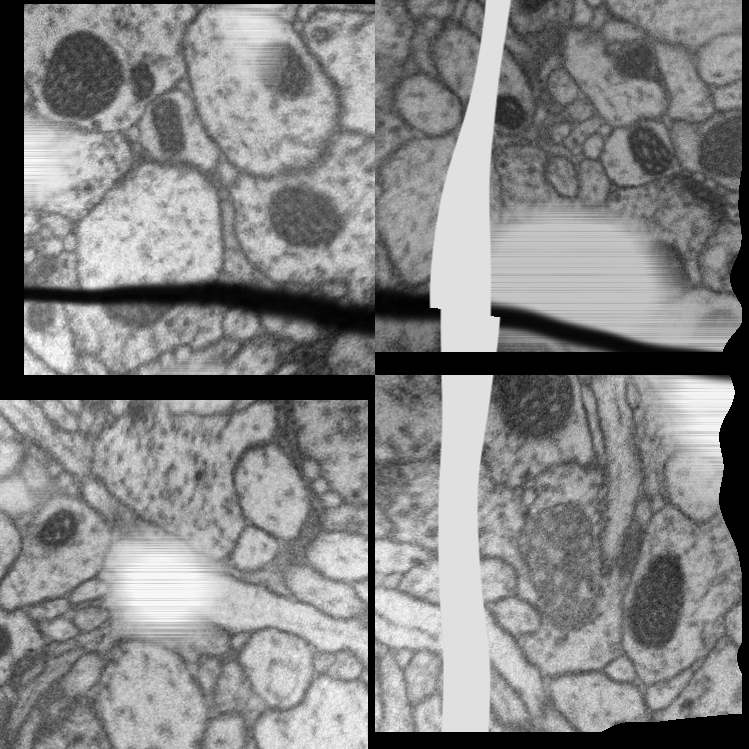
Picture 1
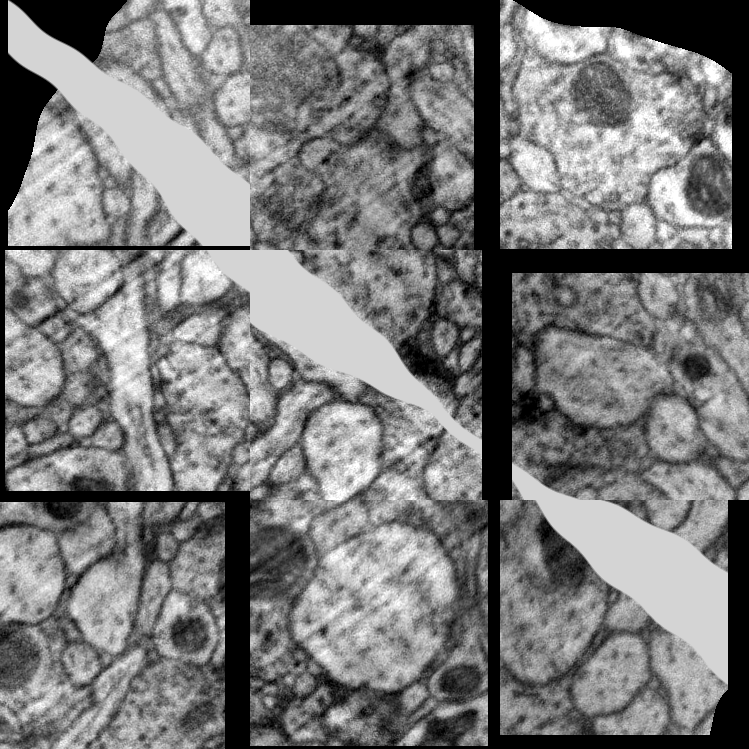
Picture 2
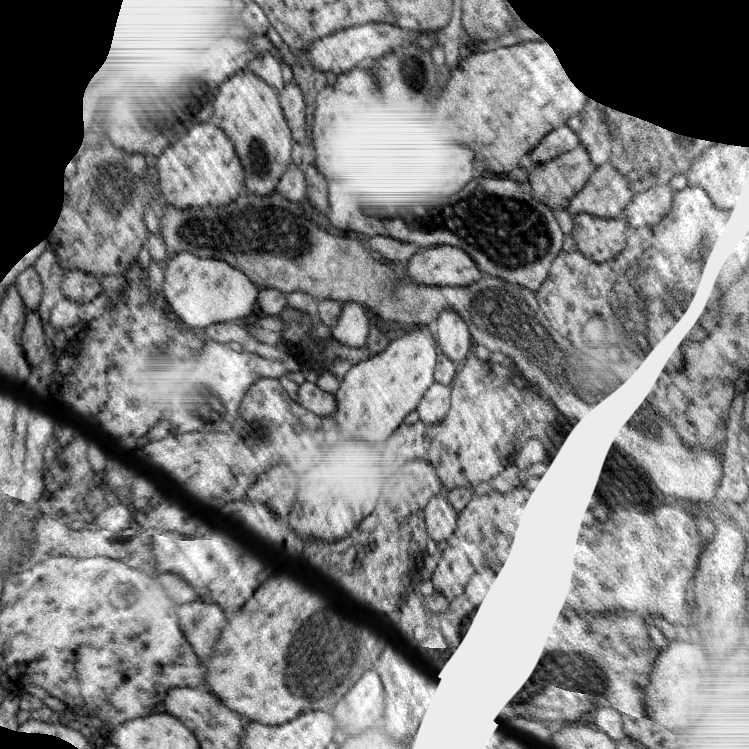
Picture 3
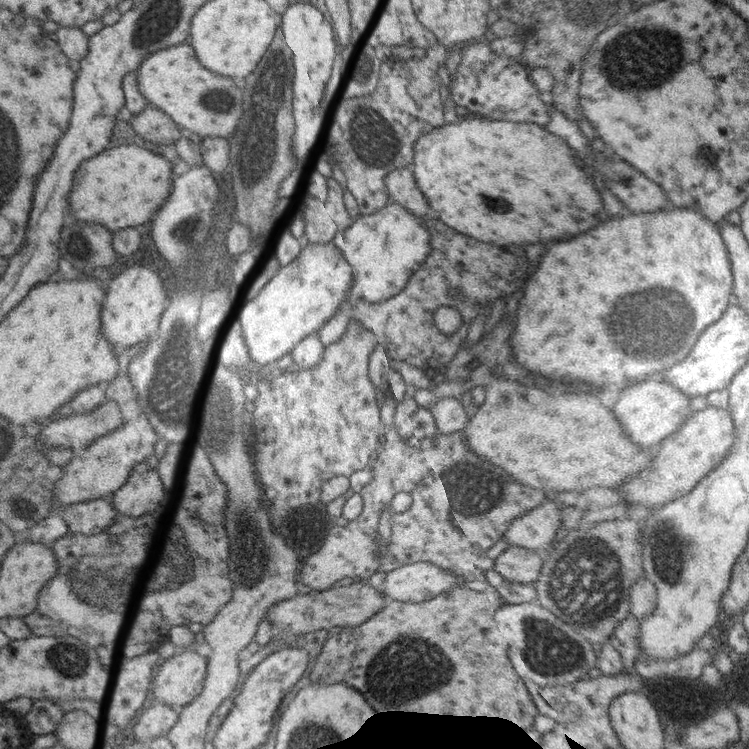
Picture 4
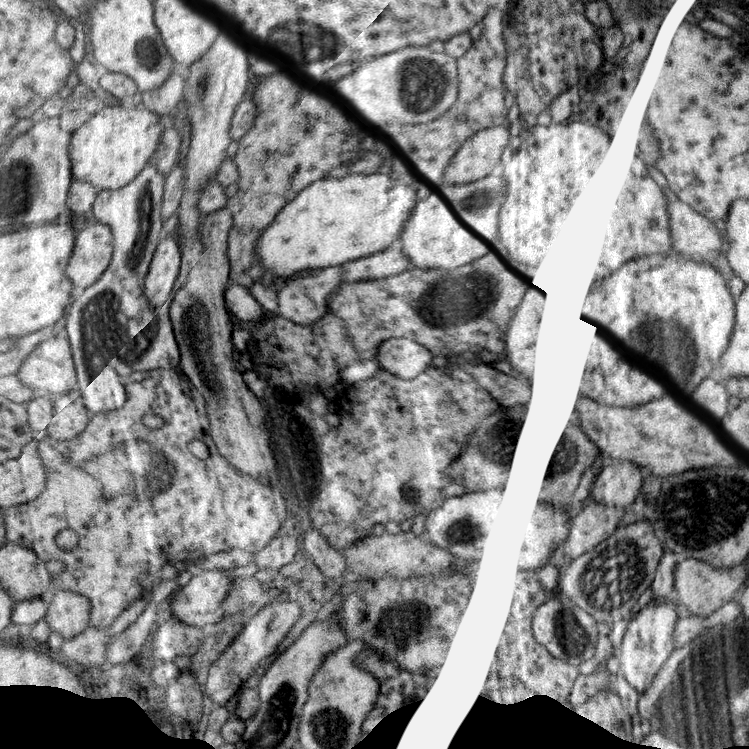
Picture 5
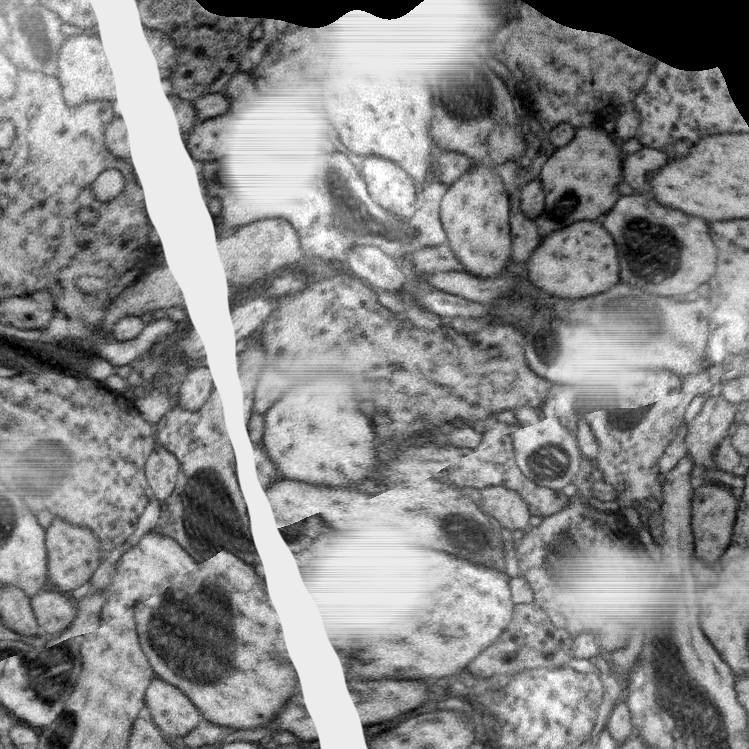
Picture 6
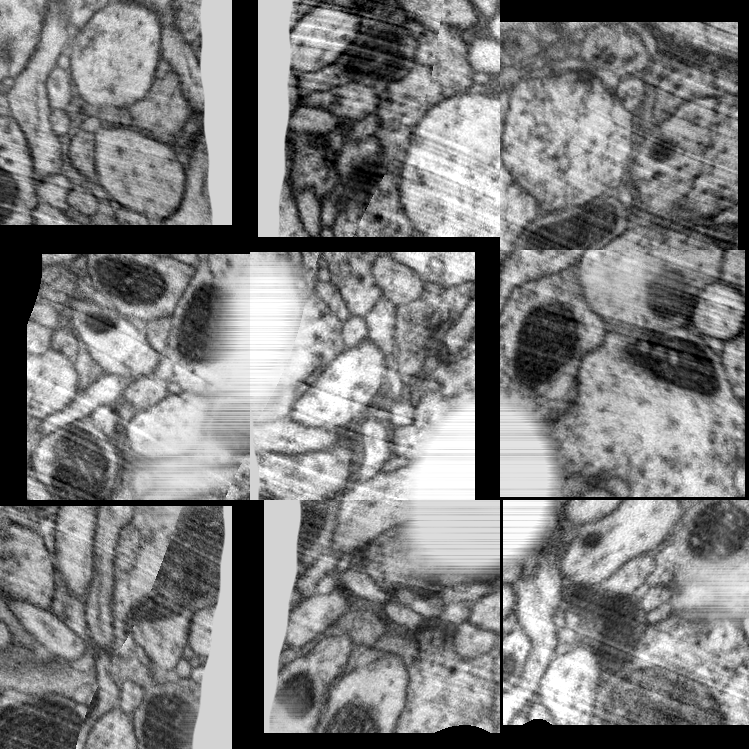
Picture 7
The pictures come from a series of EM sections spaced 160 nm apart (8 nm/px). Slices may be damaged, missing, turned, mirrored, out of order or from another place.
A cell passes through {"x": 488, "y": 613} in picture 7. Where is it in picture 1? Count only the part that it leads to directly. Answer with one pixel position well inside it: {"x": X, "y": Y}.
{"x": 561, "y": 174}

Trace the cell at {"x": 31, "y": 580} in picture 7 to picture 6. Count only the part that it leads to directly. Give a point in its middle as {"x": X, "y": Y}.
{"x": 218, "y": 137}

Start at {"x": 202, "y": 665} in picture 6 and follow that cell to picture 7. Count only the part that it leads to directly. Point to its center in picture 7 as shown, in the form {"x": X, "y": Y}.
{"x": 642, "y": 272}

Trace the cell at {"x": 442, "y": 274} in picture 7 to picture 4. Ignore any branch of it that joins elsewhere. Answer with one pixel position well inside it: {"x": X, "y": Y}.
{"x": 496, "y": 180}

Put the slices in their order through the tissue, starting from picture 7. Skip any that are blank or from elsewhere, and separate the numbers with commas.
7, 1, 2, 4, 3, 5, 6

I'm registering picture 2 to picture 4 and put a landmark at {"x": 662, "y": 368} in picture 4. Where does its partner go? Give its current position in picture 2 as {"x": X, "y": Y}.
{"x": 676, "y": 488}

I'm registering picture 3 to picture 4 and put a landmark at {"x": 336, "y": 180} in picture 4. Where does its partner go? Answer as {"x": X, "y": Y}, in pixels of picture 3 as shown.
{"x": 314, "y": 400}

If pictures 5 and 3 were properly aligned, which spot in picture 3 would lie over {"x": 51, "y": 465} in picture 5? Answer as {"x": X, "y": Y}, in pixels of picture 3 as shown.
{"x": 692, "y": 215}

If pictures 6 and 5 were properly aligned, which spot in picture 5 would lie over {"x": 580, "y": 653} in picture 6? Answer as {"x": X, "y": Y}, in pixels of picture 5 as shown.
{"x": 632, "y": 56}

